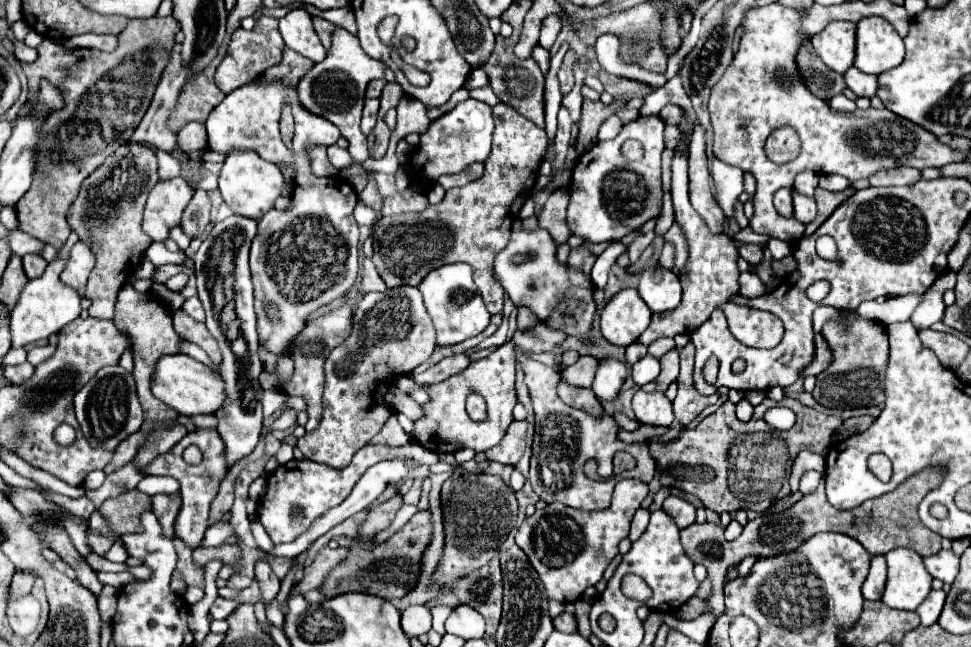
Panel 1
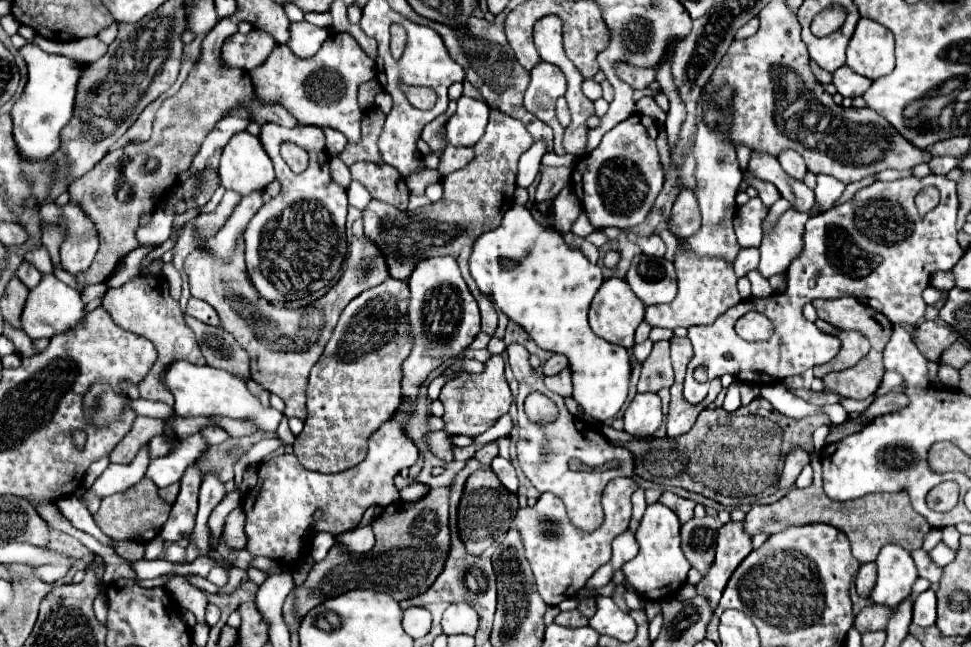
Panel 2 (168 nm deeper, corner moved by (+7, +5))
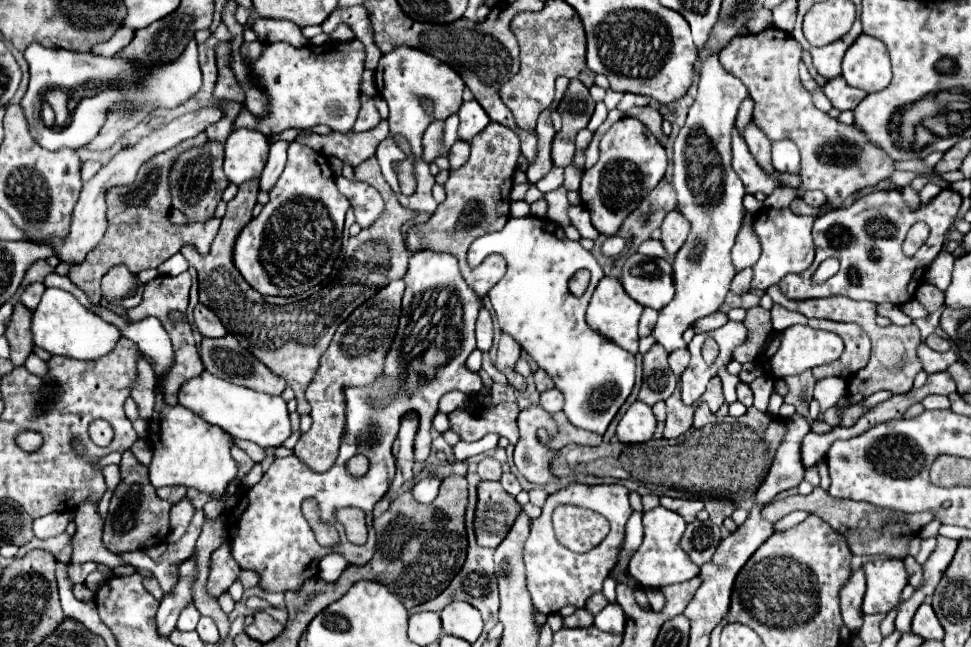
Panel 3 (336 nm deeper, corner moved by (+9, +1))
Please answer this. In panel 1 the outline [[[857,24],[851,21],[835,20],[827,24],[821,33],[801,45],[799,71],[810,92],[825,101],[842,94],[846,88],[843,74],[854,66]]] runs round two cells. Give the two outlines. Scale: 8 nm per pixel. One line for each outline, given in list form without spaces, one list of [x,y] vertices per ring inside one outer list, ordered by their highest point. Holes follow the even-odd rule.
[[[835,20],[811,38],[811,46],[821,61],[839,74],[854,66],[857,24]]]
[[[811,40],[801,45],[799,53],[799,71],[810,92],[825,101],[842,94],[846,88],[843,74],[829,69],[811,46]]]

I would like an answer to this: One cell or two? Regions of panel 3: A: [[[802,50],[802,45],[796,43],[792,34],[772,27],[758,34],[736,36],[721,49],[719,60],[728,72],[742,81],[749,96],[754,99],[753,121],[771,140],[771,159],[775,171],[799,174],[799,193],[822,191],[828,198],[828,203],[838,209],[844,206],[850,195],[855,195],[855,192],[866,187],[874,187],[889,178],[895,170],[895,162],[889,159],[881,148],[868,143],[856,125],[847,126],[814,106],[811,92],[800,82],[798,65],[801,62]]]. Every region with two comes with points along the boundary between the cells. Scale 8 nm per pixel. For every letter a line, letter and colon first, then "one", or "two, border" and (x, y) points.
A: two, border (771, 141), (786, 138), (795, 145), (800, 156), (798, 173)

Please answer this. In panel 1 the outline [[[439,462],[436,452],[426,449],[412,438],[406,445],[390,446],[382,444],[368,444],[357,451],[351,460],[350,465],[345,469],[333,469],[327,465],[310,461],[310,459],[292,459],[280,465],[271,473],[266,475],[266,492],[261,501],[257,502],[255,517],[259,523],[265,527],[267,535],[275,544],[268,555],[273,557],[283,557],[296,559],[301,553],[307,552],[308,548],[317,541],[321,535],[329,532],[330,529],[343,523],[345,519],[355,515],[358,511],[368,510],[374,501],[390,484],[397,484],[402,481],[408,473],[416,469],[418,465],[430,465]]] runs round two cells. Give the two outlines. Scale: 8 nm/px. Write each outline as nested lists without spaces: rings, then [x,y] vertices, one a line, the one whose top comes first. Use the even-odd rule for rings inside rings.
[[[412,438],[407,442],[406,445],[402,446],[390,446],[382,444],[368,444],[365,447],[362,447],[361,450],[357,451],[357,454],[354,455],[353,460],[351,460],[350,465],[345,467],[345,469],[333,469],[327,465],[316,463],[310,461],[310,459],[292,459],[291,461],[285,463],[285,465],[280,465],[271,473],[266,475],[266,492],[265,496],[261,498],[261,501],[257,502],[257,509],[255,517],[258,519],[259,523],[265,527],[267,535],[271,538],[274,544],[283,544],[291,543],[295,541],[301,533],[305,533],[309,527],[311,527],[313,521],[319,518],[320,515],[323,515],[325,511],[333,507],[337,507],[345,501],[345,498],[350,495],[351,490],[355,487],[355,484],[358,483],[359,479],[363,476],[367,469],[370,469],[371,466],[385,460],[394,460],[399,459],[402,461],[413,461],[417,462],[420,465],[430,465],[439,462],[438,454],[436,452],[426,449],[421,444],[418,444],[417,441],[414,441]]]
[[[399,459],[394,460],[385,460],[381,461],[373,466],[370,469],[367,469],[367,472],[363,474],[361,479],[359,479],[358,483],[355,484],[355,487],[351,490],[349,496],[345,498],[345,501],[337,507],[333,507],[329,509],[329,511],[325,511],[323,515],[320,515],[319,518],[313,521],[311,527],[305,531],[305,533],[301,533],[295,541],[291,541],[291,543],[283,543],[283,544],[275,544],[273,549],[269,551],[268,555],[273,557],[283,557],[287,559],[296,559],[298,555],[301,553],[307,552],[308,548],[317,541],[321,535],[325,535],[325,533],[329,532],[330,529],[343,523],[345,519],[355,515],[358,511],[368,510],[370,506],[373,505],[374,501],[379,498],[381,493],[386,490],[386,487],[390,484],[397,484],[398,481],[402,481],[408,473],[412,470],[416,469],[419,464],[417,462],[413,462],[410,460],[402,461]]]

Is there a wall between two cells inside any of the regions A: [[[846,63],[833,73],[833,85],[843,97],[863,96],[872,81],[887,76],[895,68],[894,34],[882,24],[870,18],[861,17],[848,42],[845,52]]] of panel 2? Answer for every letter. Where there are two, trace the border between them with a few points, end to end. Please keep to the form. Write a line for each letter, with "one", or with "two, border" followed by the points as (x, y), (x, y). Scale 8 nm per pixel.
A: two, border (845, 65), (847, 64), (858, 73), (872, 80)

